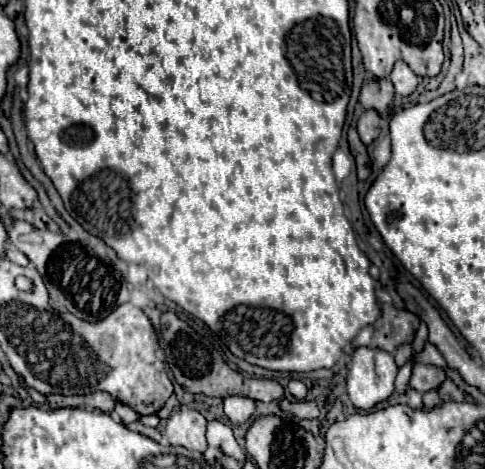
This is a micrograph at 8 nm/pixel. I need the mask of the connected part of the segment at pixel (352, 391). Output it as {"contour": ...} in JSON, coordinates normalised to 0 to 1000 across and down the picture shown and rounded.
{"contour":[[[746,738],[730,751],[718,789],[718,849],[738,874],[759,878],[808,844],[816,797],[821,785],[808,755]]]}

